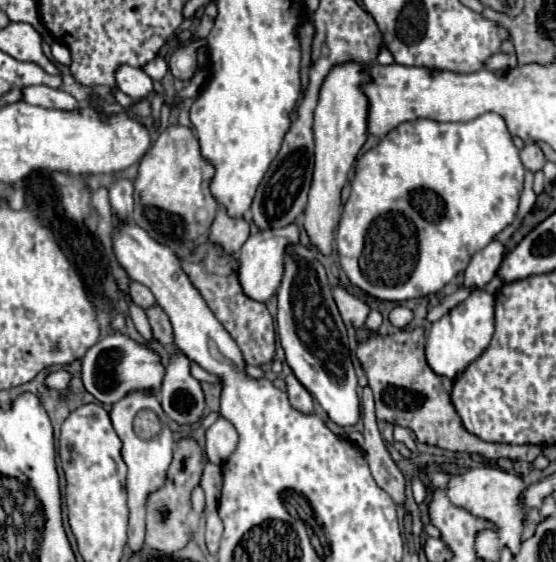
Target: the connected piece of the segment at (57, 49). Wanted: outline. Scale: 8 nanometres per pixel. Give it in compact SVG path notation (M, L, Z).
M58 41L52 43L52 57L58 63L62 63L62 65L68 65L70 63L70 51L68 51L68 47L62 45L62 43L58 43Z

